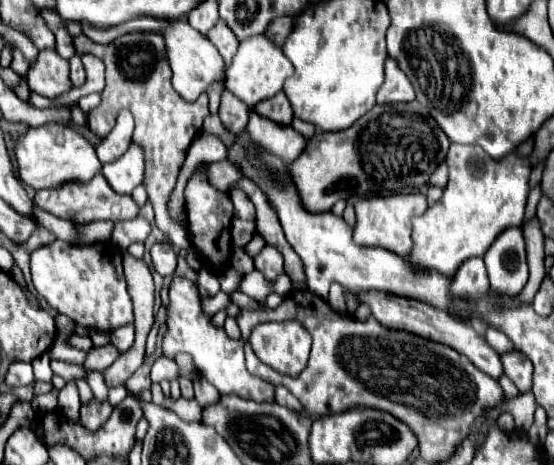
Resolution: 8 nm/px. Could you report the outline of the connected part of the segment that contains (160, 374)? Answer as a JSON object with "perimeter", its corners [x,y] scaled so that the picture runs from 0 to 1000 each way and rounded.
{"perimeter":[[[287,768],[273,791],[273,819],[289,824],[292,817],[310,819],[323,806],[321,785],[314,772]]]}

